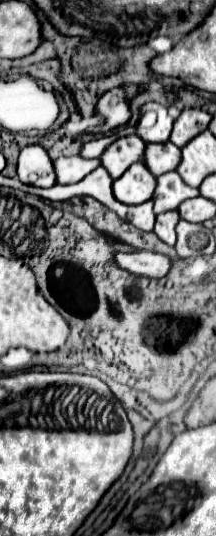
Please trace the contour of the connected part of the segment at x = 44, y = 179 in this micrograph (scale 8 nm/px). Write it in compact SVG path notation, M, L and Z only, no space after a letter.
M29 145L21 149L17 177L35 187L53 187L57 183L53 159L49 157L47 149L41 145Z

